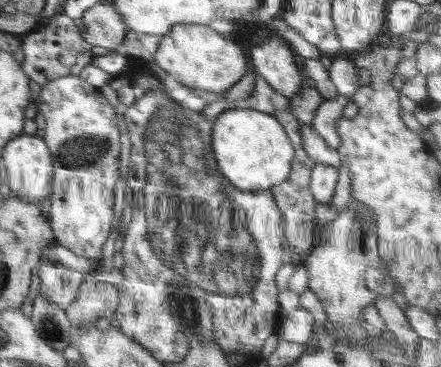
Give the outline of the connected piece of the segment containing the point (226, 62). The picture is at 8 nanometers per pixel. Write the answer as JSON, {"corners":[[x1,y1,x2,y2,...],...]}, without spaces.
{"corners":[[179,23,163,37,154,53,156,64,183,86,220,93,233,87,247,72,247,59,241,47,221,37,209,26]]}

